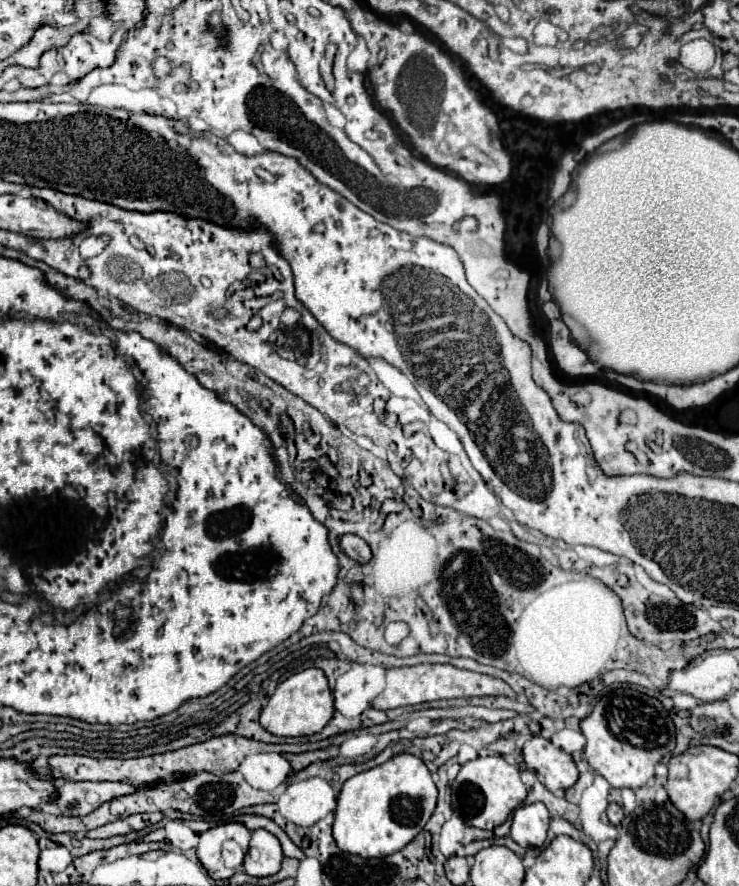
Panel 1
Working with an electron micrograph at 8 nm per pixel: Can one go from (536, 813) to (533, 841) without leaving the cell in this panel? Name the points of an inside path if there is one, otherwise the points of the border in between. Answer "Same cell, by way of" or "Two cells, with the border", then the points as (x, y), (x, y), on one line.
Same cell, by way of (534, 827)

